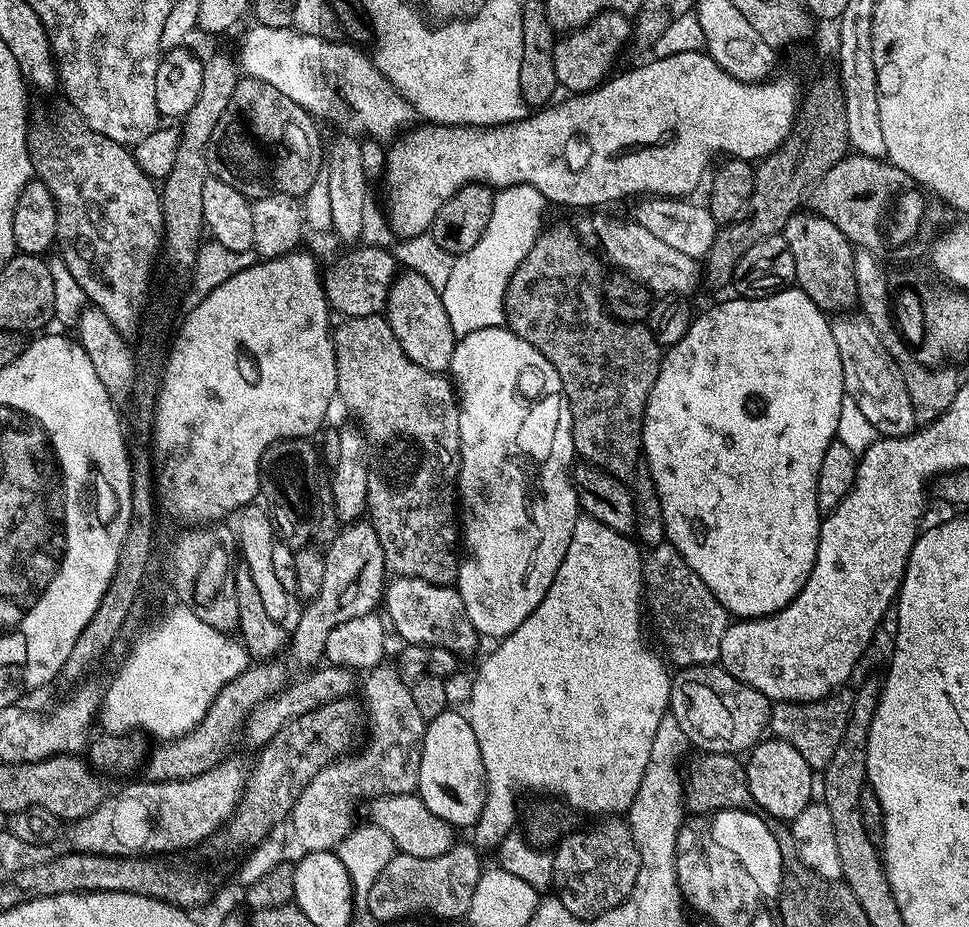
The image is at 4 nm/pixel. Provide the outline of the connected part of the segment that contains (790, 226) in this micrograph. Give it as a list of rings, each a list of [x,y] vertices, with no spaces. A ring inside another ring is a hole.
[[[805,210],[797,211],[787,222],[783,230],[786,246],[790,246],[790,254],[794,254],[794,270],[796,284],[826,314],[848,314],[851,308],[860,303],[854,266],[858,259],[854,254],[854,245],[834,226],[834,222],[826,222],[819,214],[812,216]]]

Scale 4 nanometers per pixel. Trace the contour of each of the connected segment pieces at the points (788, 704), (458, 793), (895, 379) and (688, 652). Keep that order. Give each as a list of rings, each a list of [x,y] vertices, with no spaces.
[[[832,694],[827,699],[811,702],[782,700],[772,705],[770,732],[773,737],[790,742],[802,758],[813,770],[823,770],[828,767],[830,758],[834,758],[834,750],[838,750],[838,742],[846,734],[848,717],[850,715],[849,697]]]
[[[447,710],[427,721],[418,766],[417,793],[443,823],[473,827],[481,816],[487,792],[481,751],[467,715]]]
[[[848,316],[831,321],[834,346],[838,346],[838,358],[842,362],[845,393],[858,402],[862,414],[866,414],[870,426],[874,426],[881,437],[911,436],[918,428],[918,409],[912,405],[904,375],[886,346],[882,346],[880,335],[872,323],[863,318],[852,318]]]
[[[662,543],[647,553],[643,561],[644,586],[642,589],[646,608],[652,611],[656,632],[662,643],[668,647],[667,659],[673,660],[680,668],[695,664],[715,664],[720,659],[722,634],[726,634],[730,614],[710,594],[706,582],[686,566],[686,562],[676,552],[674,545]]]

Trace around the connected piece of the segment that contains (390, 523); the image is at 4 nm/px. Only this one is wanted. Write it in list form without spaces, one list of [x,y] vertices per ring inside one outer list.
[[[377,314],[374,316],[354,316],[351,317],[350,324],[352,324],[352,344],[342,344],[342,342],[334,343],[334,370],[336,371],[336,394],[339,403],[344,403],[344,408],[353,416],[354,419],[360,423],[358,427],[359,435],[362,437],[363,447],[366,449],[366,463],[368,465],[368,473],[366,474],[366,494],[368,495],[368,507],[366,509],[367,519],[372,525],[372,529],[378,534],[378,542],[382,546],[382,554],[384,555],[384,567],[393,577],[409,576],[418,580],[425,580],[430,584],[439,584],[441,586],[452,586],[457,583],[460,574],[461,557],[458,555],[458,481],[460,479],[460,435],[458,434],[458,414],[460,409],[458,407],[458,397],[454,391],[454,384],[447,375],[431,372],[426,370],[414,362],[406,354],[406,350],[402,350],[402,346],[398,342],[398,338],[394,338],[394,330],[390,330],[390,322],[387,315]]]

